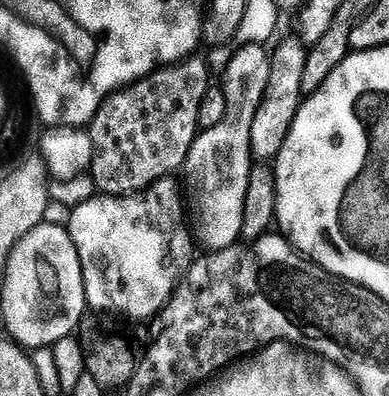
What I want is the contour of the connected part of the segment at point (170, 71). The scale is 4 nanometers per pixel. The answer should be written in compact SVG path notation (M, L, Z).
M188 58L178 64L160 67L149 76L133 83L133 92L143 104L143 140L111 140L111 104L119 102L112 96L104 100L97 114L91 119L89 133L92 140L92 160L89 169L91 180L96 189L104 196L130 196L142 193L157 183L158 180L170 177L170 172L178 173L187 163L187 155L193 146L195 137L201 131L199 111L203 108L203 99L207 96L207 76L203 73L203 64L196 58Z

